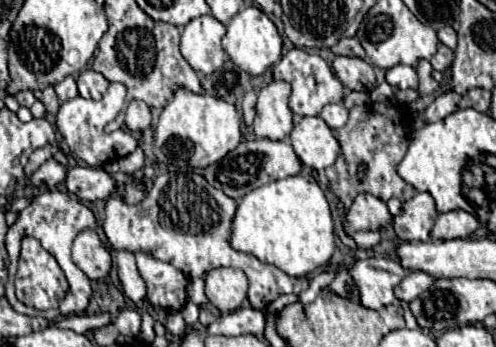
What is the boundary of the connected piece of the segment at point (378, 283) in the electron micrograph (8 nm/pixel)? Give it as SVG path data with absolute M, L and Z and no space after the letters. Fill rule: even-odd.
M356 259L348 269L352 277L350 293L360 299L360 305L368 309L380 309L390 303L400 303L406 311L406 327L416 329L418 323L414 321L408 303L402 303L394 297L394 287L406 277L406 269L398 265L394 259Z

